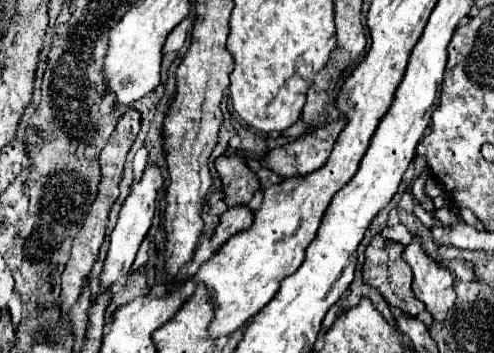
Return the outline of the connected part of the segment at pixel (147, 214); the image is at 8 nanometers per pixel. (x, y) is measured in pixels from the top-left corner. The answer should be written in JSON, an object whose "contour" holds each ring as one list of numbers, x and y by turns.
{"contour":[[154,164,146,166,146,170,142,174,142,180,132,188,130,196,126,198,126,202,120,210,120,216,118,216,118,224,114,226,114,230,110,234,110,248,108,248,108,254,106,254,106,260,102,264,102,272,100,272,100,292,108,292,116,284,118,278,128,274,128,270,134,262,134,256,138,252,138,246,144,240,144,236,146,236,146,232,152,224,154,210,156,210,158,188,162,188,162,170]]}

